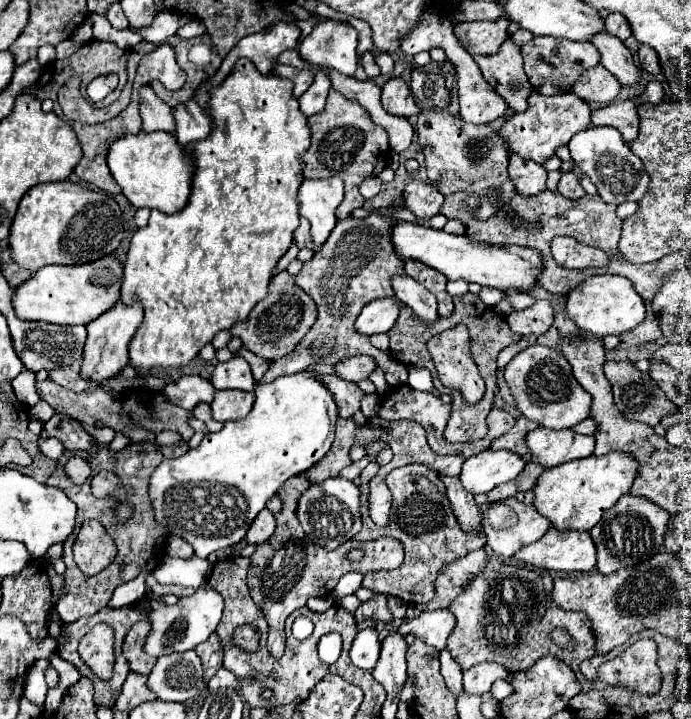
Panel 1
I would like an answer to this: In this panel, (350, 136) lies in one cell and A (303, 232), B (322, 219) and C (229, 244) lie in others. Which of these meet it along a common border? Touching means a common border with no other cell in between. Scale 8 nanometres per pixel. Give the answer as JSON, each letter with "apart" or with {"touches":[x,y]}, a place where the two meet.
{"A":"apart","B":{"touches":[341,182]},"C":{"touches":[307,147]}}

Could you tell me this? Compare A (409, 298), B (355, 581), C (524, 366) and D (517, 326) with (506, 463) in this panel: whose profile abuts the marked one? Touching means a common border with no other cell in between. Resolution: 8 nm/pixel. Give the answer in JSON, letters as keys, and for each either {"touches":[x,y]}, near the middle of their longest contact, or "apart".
{"A":"apart","B":"apart","C":"apart","D":"apart"}

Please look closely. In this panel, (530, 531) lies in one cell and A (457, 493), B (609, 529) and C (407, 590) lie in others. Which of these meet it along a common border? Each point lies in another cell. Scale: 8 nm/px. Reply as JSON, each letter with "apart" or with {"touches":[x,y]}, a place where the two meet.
{"A":{"touches":[481,515]},"B":"apart","C":{"touches":[484,535]}}

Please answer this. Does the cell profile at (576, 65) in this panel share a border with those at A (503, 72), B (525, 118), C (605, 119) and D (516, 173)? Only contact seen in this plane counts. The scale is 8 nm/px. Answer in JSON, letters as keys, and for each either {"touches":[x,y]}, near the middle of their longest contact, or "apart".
{"A":{"touches":[524,70]},"B":{"touches":[551,95]},"C":"apart","D":"apart"}

